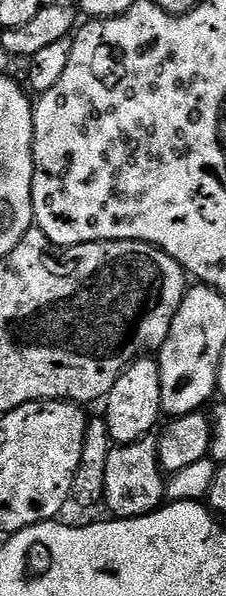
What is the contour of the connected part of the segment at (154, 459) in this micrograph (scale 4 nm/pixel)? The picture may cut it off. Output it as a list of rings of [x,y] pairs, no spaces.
[[[140,437],[126,445],[114,444],[111,455],[107,455],[107,472],[103,478],[104,508],[109,508],[114,518],[128,519],[151,515],[166,504],[165,483],[167,477],[159,463],[157,437]]]

